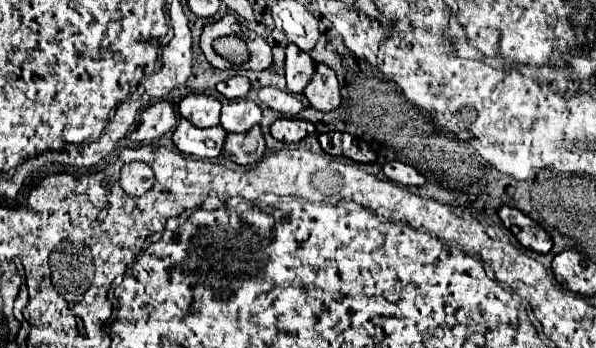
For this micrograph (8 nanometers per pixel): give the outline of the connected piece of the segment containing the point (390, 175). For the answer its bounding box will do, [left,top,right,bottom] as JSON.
[383,161,425,185]

